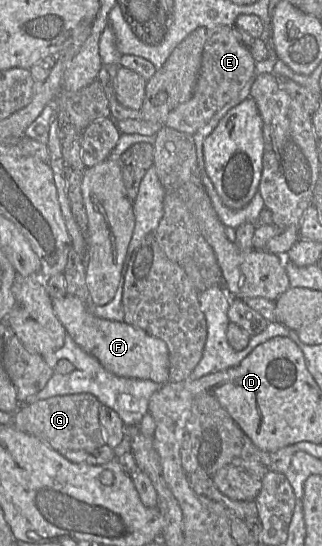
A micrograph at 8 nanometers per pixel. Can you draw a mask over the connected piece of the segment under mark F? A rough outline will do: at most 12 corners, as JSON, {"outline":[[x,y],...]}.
{"outline":[[52,298],[68,335],[120,377],[168,380],[165,342]]}

